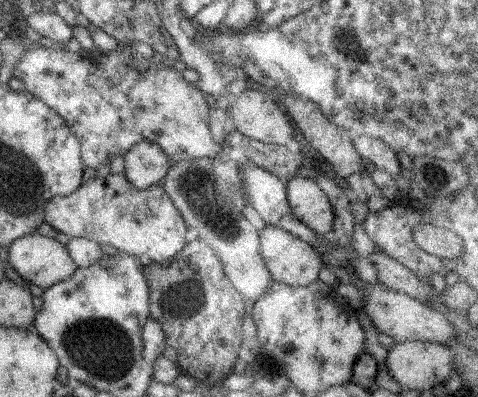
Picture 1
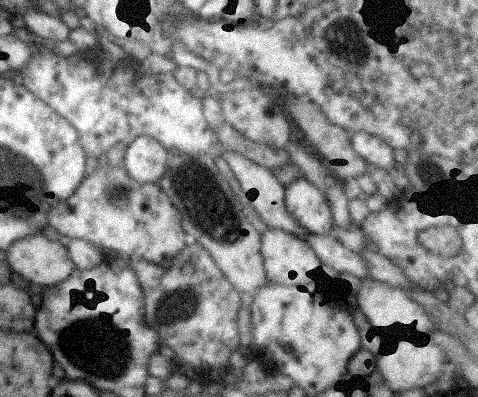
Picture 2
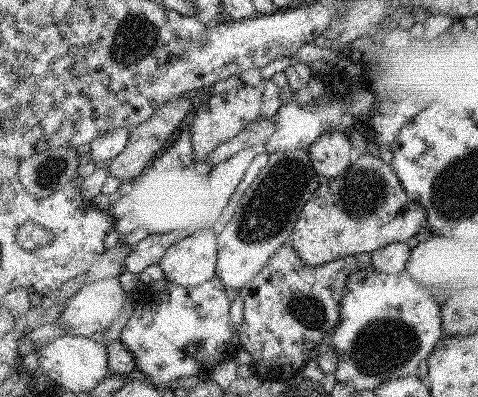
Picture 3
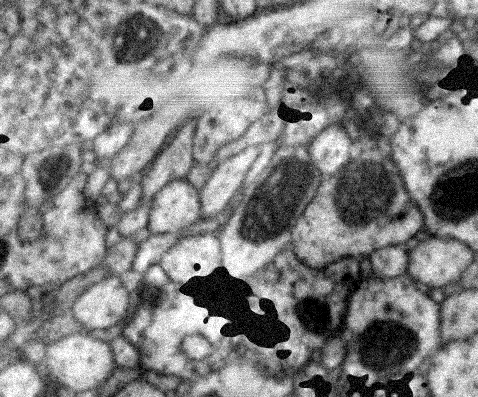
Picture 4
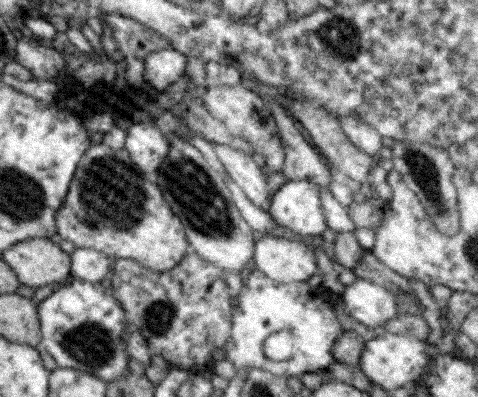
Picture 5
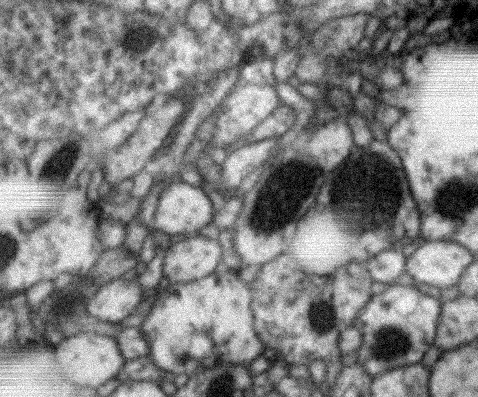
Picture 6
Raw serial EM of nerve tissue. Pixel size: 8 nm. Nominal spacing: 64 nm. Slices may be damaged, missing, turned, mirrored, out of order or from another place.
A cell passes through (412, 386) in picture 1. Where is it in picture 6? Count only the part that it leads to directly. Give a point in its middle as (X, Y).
(87, 360)

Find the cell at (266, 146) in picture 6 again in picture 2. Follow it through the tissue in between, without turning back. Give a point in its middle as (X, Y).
(267, 195)

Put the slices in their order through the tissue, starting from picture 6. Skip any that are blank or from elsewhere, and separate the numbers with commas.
6, 5, 4, 3, 2, 1

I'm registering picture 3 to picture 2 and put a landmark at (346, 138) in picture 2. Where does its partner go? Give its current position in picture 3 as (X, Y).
(131, 138)

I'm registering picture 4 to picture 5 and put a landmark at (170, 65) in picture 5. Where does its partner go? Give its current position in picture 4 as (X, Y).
(307, 65)

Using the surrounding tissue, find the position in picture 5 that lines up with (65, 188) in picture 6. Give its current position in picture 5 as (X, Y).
(412, 188)

